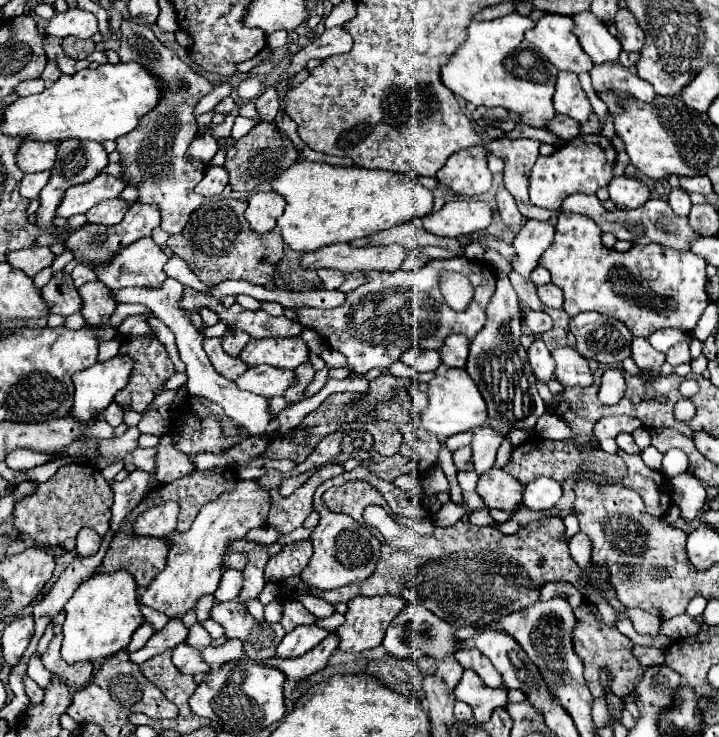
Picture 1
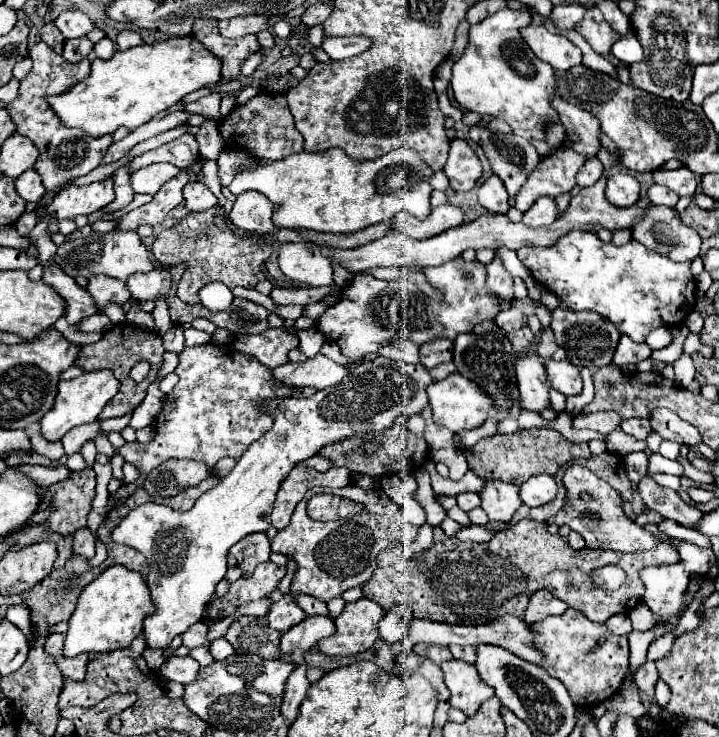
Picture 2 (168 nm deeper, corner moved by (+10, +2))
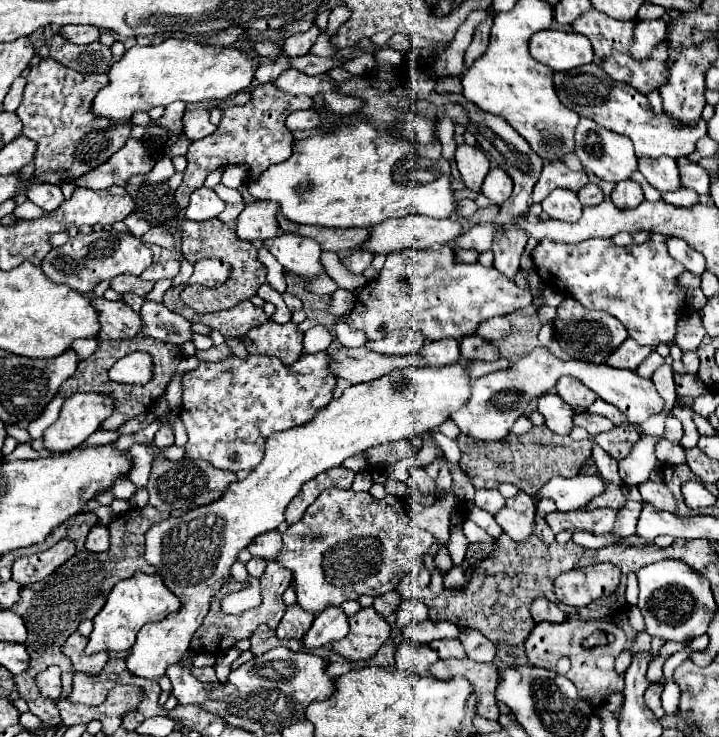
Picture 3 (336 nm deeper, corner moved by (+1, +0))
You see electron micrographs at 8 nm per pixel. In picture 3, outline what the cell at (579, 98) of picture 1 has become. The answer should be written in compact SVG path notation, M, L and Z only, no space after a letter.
M581 118L575 130L575 154L589 172L605 182L629 180L637 170L637 156L633 152L631 140L621 134L611 134L611 130L603 130L603 126L595 126L595 122L591 122L589 118Z

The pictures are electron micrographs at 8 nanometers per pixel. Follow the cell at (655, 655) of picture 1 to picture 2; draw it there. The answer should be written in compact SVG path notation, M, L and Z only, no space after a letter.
M646 660L636 672L634 672L634 682L638 684L640 692L644 692L650 700L654 700L654 684L658 680L658 672L652 660Z

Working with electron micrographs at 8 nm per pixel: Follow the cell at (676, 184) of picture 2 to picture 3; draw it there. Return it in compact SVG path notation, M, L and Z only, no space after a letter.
M639 158L639 172L659 192L679 190L679 168L673 158Z

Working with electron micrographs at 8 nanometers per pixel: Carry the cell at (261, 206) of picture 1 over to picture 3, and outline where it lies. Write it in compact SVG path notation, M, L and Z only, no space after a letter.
M257 200L243 208L235 222L235 234L239 240L255 242L255 240L269 240L277 236L277 212L279 204L269 200Z

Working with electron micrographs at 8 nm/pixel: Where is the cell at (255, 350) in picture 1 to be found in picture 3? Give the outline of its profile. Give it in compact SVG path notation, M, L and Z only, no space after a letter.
M265 322L251 328L243 344L249 354L277 356L283 364L293 364L303 352L303 332L297 330L295 322Z

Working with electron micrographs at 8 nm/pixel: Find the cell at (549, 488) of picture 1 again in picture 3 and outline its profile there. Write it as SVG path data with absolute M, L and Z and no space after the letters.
M577 474L573 478L561 478L555 476L551 478L541 490L539 490L539 498L551 498L557 504L557 510L579 510L585 504L589 504L595 496L605 492L607 482L603 482L603 478L599 476L583 476Z

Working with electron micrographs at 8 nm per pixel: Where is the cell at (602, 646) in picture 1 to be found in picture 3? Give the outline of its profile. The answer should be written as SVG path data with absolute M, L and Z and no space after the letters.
M577 616L567 618L561 624L539 622L525 640L525 652L533 666L555 670L557 660L561 656L569 656L571 670L567 672L567 678L577 686L579 696L593 708L605 706L607 696L623 692L623 678L615 672L613 666L615 658L623 652L625 646L627 646L627 636L613 622L599 622L599 620L583 622Z

